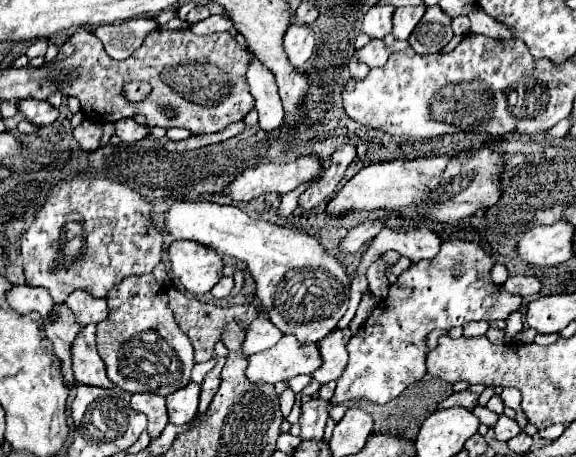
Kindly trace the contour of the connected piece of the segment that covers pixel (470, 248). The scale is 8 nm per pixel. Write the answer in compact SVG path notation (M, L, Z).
M446 240L442 242L440 252L432 260L420 260L412 262L408 270L404 270L398 280L390 286L388 296L376 306L372 316L364 322L362 330L348 342L348 352L350 360L344 370L344 374L338 380L338 386L332 396L332 404L342 404L346 400L360 400L366 398L370 402L386 404L392 398L396 398L400 392L404 392L410 384L422 380L426 374L426 356L428 356L428 346L426 346L426 336L436 330L436 328L456 328L462 326L464 322L472 320L506 320L512 312L518 312L524 298L518 294L506 292L502 286L496 286L490 278L494 262L492 258L484 252L482 246L474 242L464 242L464 240Z

